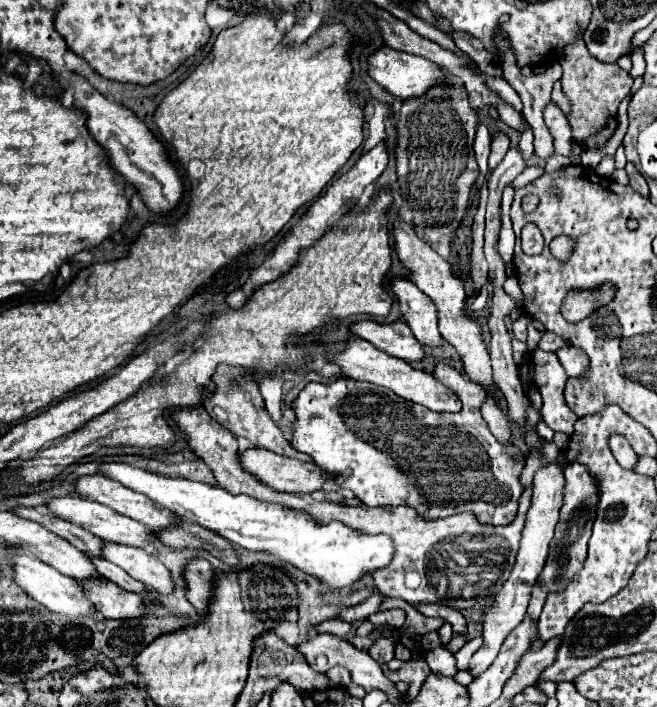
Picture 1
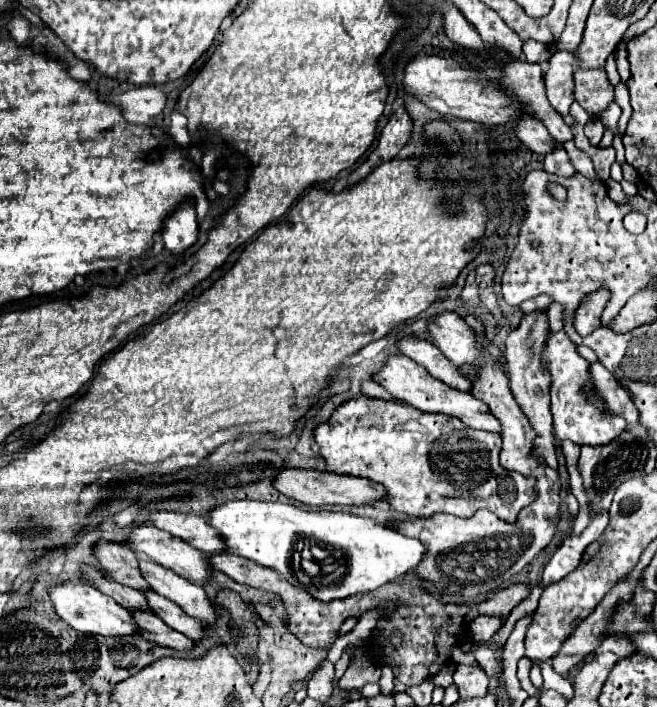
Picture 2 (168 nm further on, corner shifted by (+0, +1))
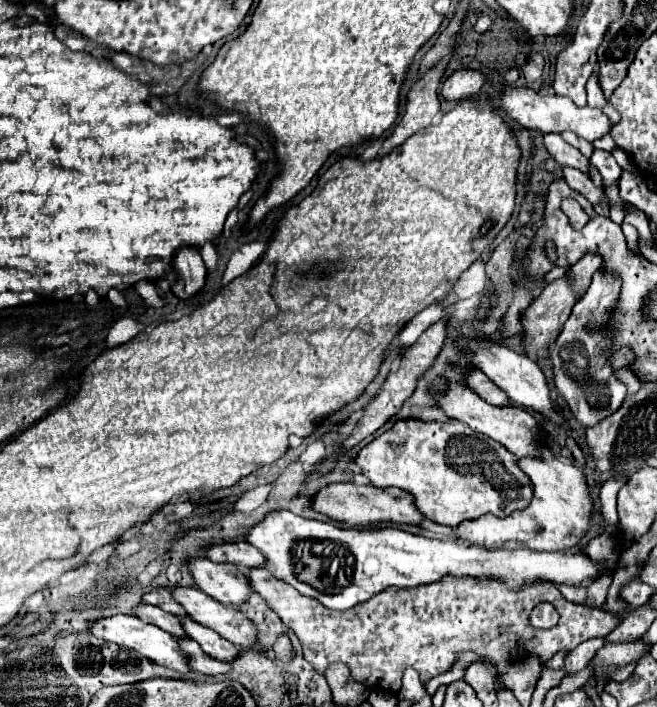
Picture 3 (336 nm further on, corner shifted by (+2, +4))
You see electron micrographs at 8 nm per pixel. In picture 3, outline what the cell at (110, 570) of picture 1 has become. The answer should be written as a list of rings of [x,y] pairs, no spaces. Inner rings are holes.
[[[178,616],[178,620],[180,620],[184,632],[186,632],[190,638],[194,638],[194,640],[204,648],[204,652],[210,654],[212,658],[222,660],[222,662],[230,662],[232,658],[236,658],[238,648],[236,648],[232,642],[224,640],[218,632],[214,632],[214,630],[202,626],[202,624],[198,624],[198,622],[196,622],[194,618],[190,618],[190,616]]]

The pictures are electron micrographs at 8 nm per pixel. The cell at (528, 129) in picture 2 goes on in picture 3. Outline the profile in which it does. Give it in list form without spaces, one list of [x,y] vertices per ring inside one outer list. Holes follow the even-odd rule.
[[[544,134],[542,142],[544,142],[544,148],[548,150],[548,154],[550,154],[558,164],[568,164],[568,166],[574,166],[574,168],[586,172],[588,158],[582,156],[574,146],[566,144],[560,134]]]

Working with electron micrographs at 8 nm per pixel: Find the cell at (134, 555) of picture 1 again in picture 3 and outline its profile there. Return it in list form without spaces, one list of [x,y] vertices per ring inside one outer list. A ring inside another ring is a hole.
[[[174,586],[170,588],[170,592],[174,600],[182,604],[182,608],[188,612],[190,618],[216,630],[218,634],[222,634],[222,638],[230,640],[236,646],[248,646],[248,648],[254,646],[256,628],[236,608],[220,604],[218,600],[214,600],[212,596],[204,594],[200,588],[194,586]]]

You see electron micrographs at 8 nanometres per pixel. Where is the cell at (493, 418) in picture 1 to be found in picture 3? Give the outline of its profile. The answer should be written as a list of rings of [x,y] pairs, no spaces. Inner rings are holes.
[[[538,444],[538,456],[518,458],[518,466],[526,472],[536,488],[536,494],[528,508],[514,510],[506,518],[494,514],[484,514],[474,520],[464,520],[454,526],[452,532],[456,540],[462,540],[470,546],[482,546],[488,550],[564,550],[576,546],[590,522],[592,498],[588,496],[588,486],[582,470],[574,468],[570,462],[558,458],[546,444]]]

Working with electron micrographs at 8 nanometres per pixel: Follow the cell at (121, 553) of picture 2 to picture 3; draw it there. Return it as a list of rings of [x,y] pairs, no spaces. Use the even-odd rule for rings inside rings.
[[[152,588],[150,592],[144,594],[144,600],[148,604],[154,604],[170,614],[176,614],[176,616],[186,616],[186,610],[180,606],[180,604],[174,604],[174,598],[170,596],[170,592],[166,588]]]

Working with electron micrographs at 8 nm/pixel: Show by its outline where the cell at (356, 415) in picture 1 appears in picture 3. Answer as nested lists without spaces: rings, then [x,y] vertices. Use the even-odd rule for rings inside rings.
[[[402,418],[398,420],[388,432],[374,438],[370,444],[366,444],[354,458],[354,464],[362,470],[362,474],[370,480],[374,486],[396,486],[406,490],[414,496],[416,508],[432,522],[456,526],[462,520],[478,518],[486,512],[492,512],[494,516],[508,516],[514,510],[526,508],[530,502],[522,498],[520,488],[530,480],[516,464],[516,456],[506,450],[506,446],[490,440],[488,436],[482,436],[468,428],[468,424],[462,424],[458,420],[450,422],[426,422],[416,418]]]

